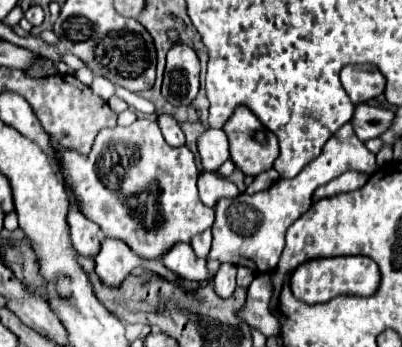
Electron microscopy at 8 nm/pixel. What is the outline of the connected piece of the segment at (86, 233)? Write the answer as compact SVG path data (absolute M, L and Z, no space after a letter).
M77 208L69 210L67 216L71 228L71 242L73 248L83 256L97 256L101 244L101 230L89 218L85 218Z

